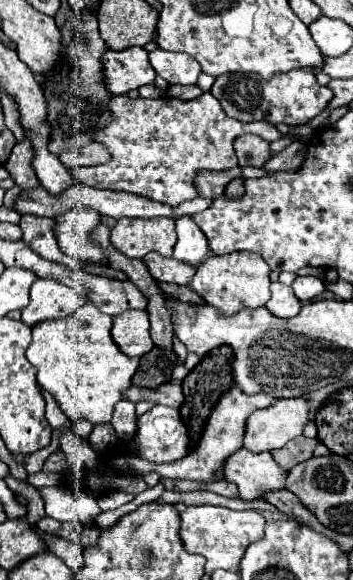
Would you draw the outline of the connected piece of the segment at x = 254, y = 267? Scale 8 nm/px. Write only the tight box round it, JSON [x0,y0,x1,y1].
[189,251,269,313]

